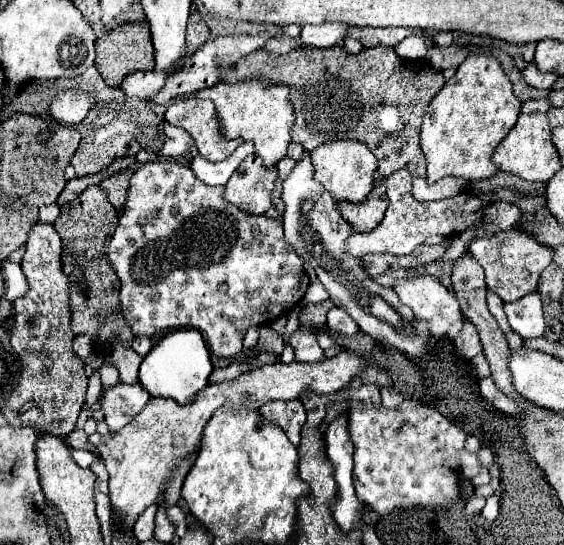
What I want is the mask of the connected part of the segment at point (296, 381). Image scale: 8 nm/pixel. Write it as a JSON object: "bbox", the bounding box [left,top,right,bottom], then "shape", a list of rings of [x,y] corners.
{"bbox":[89,351,367,529],"shape":[[[339,351],[335,357],[317,361],[317,363],[299,363],[293,361],[291,365],[273,363],[253,369],[249,373],[241,373],[233,381],[225,381],[219,385],[207,385],[195,399],[195,403],[179,405],[175,399],[149,399],[145,409],[137,417],[131,419],[121,431],[99,435],[89,435],[89,441],[95,445],[99,457],[103,459],[109,471],[109,493],[111,493],[111,509],[119,515],[123,527],[131,529],[137,521],[137,515],[157,501],[159,493],[163,491],[167,479],[171,479],[173,469],[181,463],[187,455],[191,455],[201,441],[203,427],[207,425],[209,417],[215,409],[227,407],[249,407],[259,409],[267,401],[273,399],[299,399],[305,389],[311,389],[317,395],[327,395],[343,389],[351,379],[359,377],[367,367],[367,359],[361,353],[353,351]]]}

